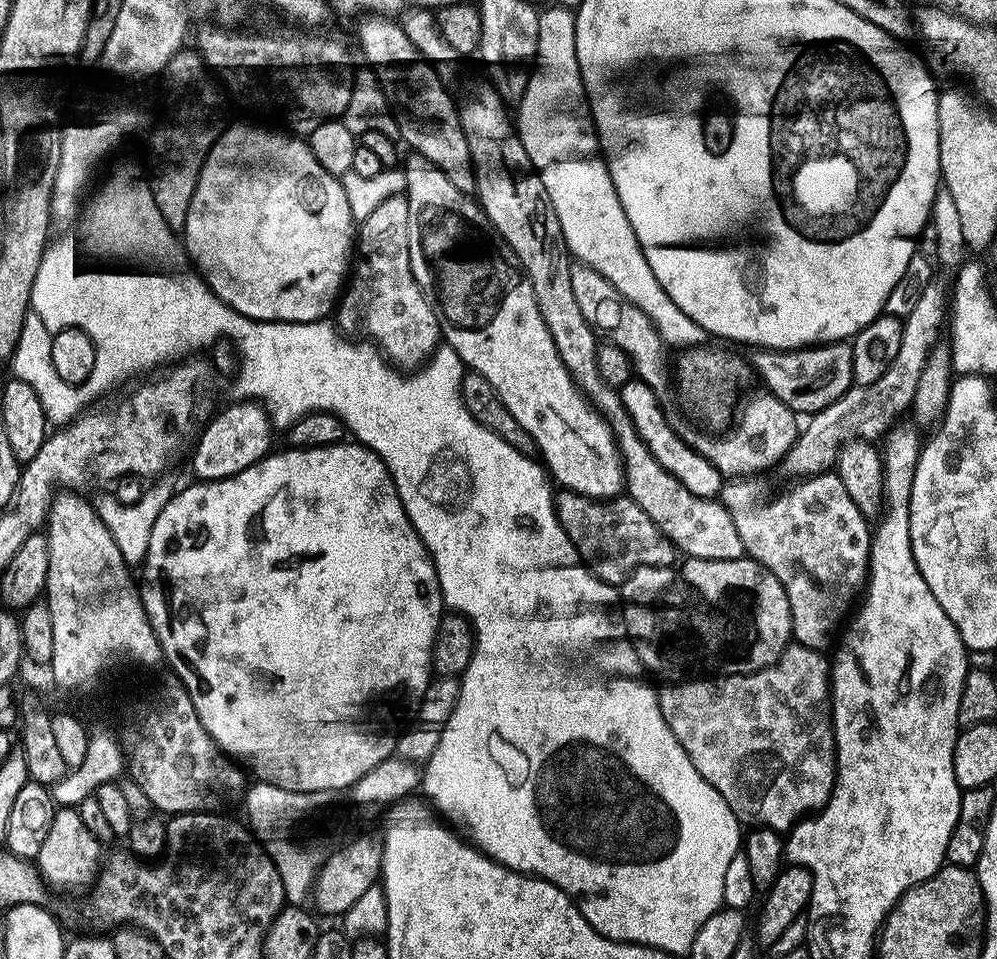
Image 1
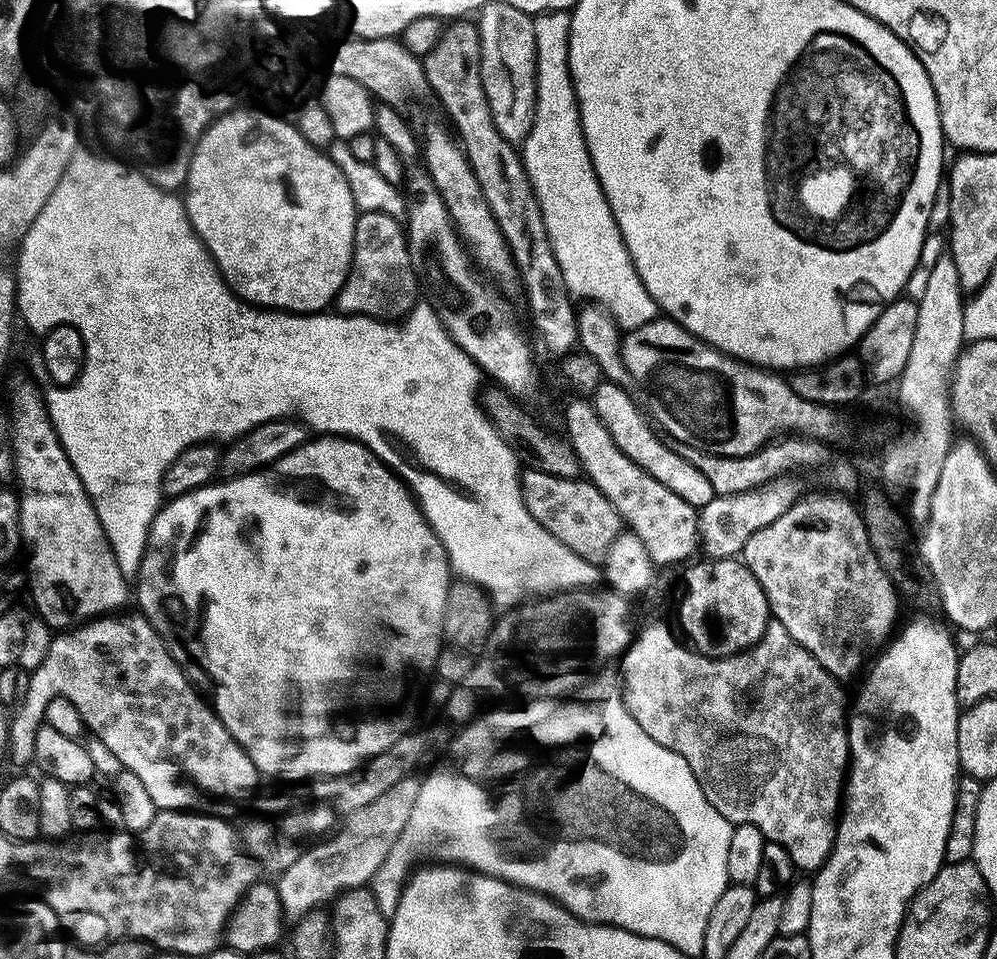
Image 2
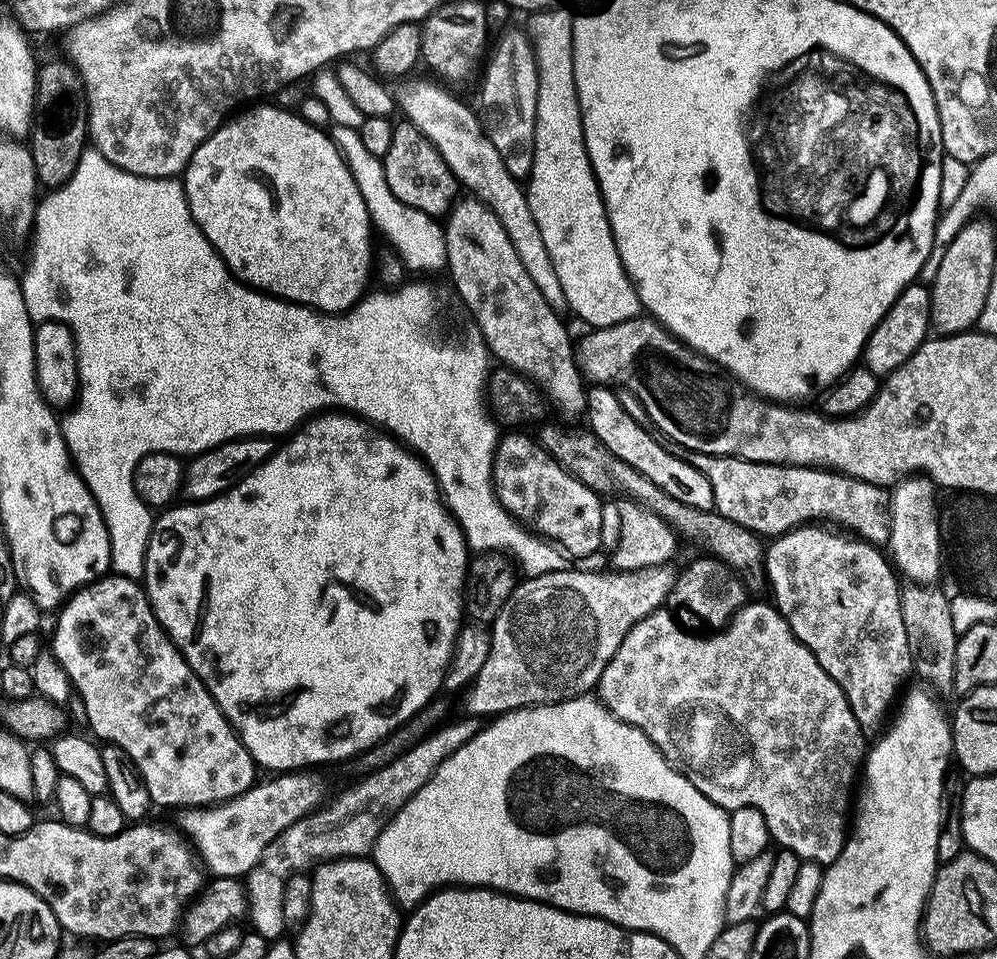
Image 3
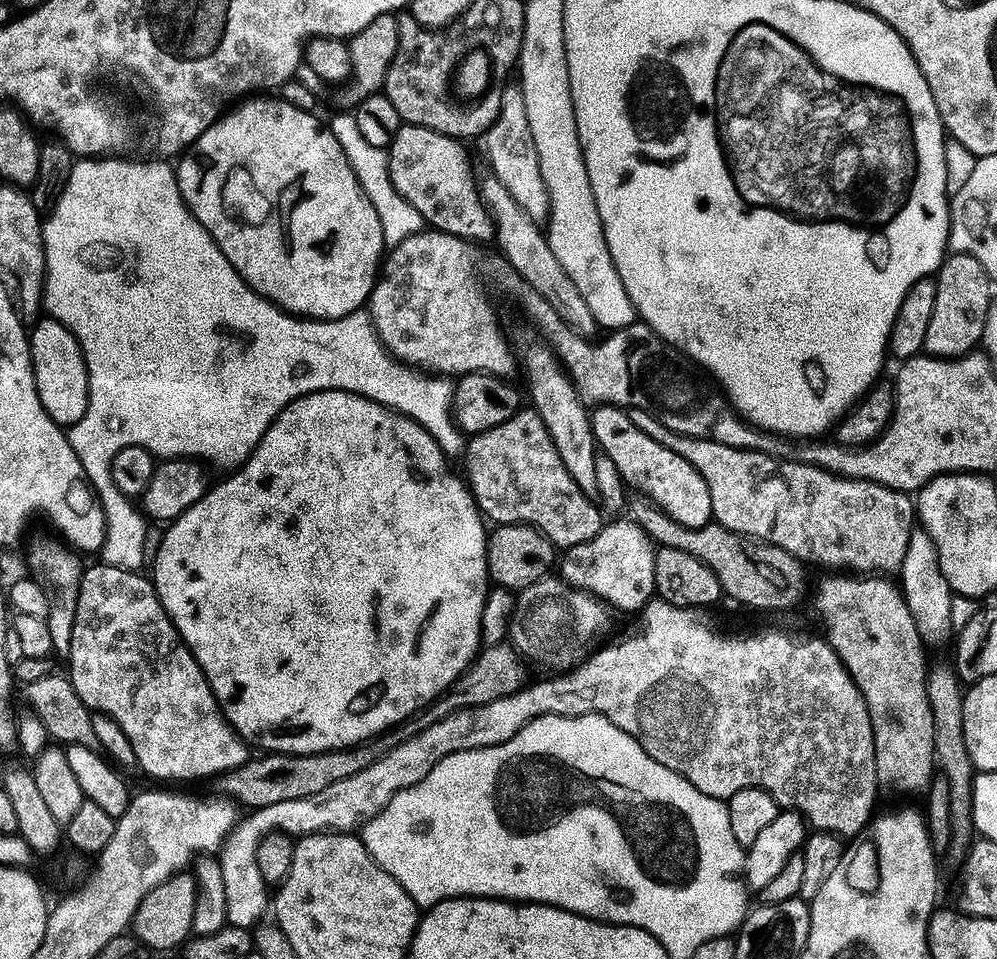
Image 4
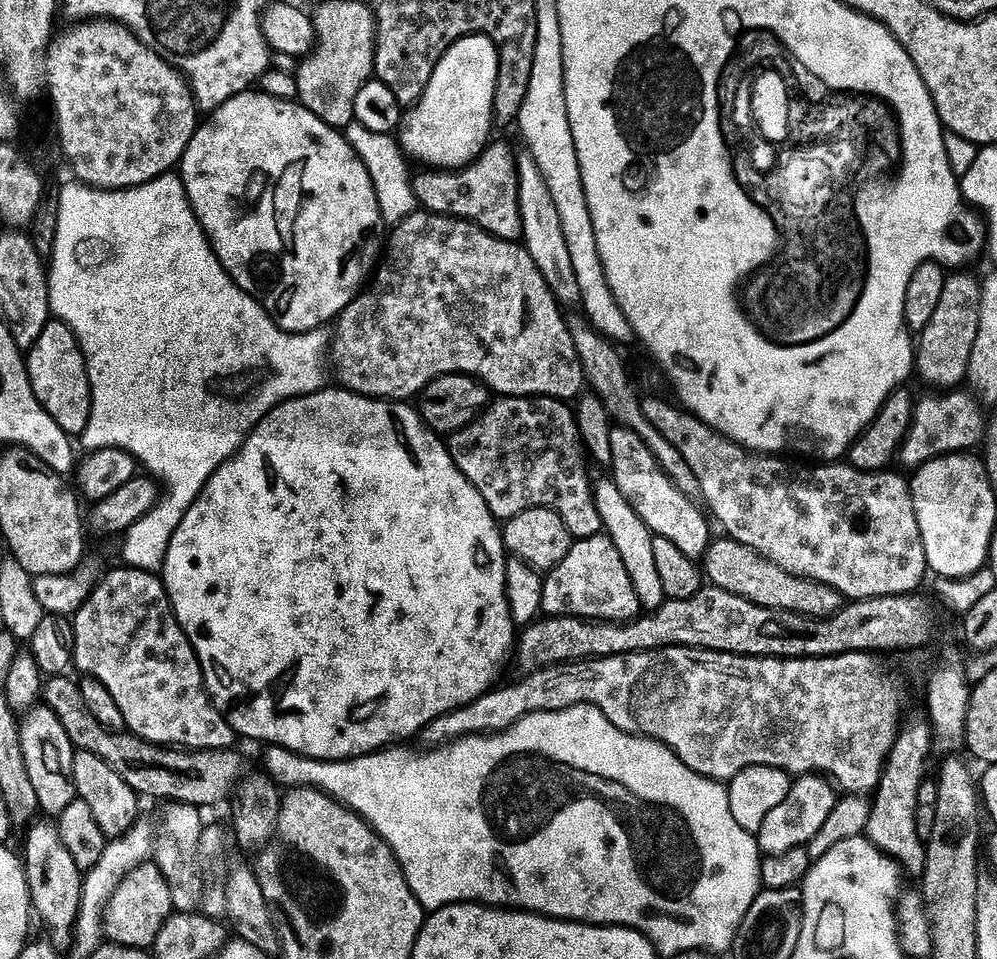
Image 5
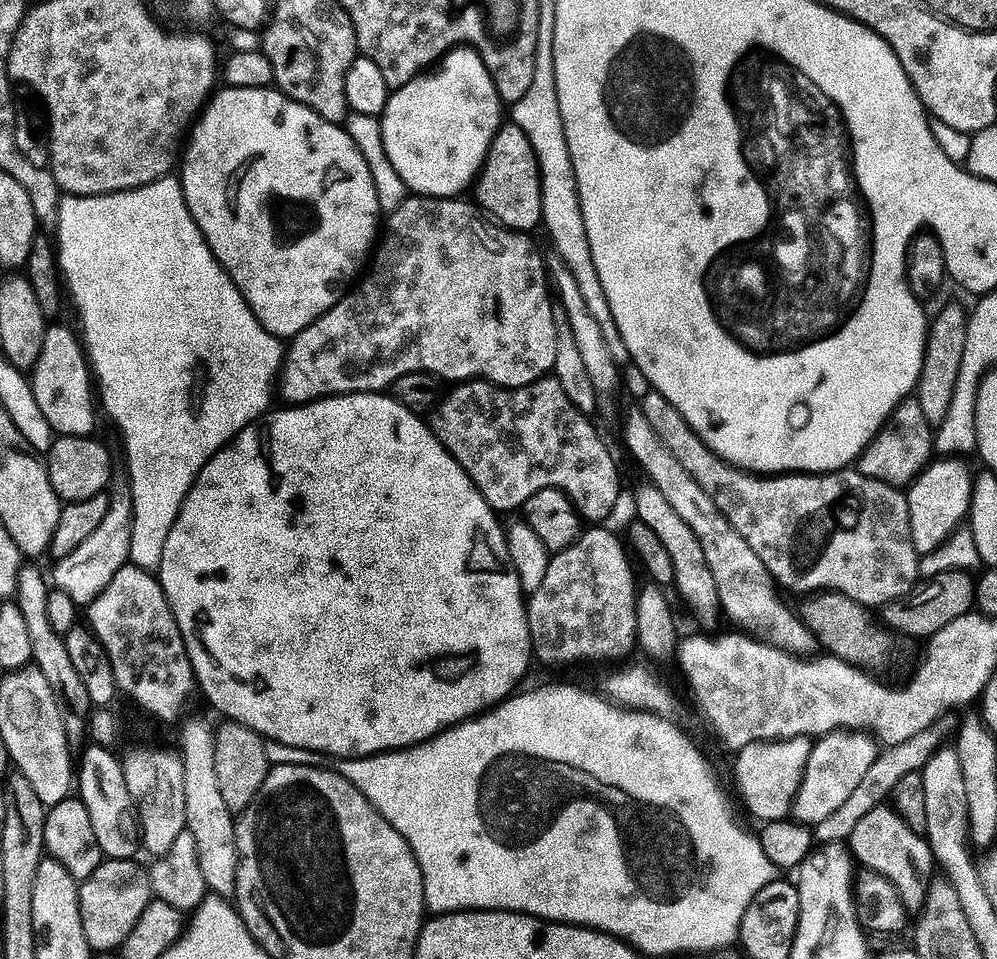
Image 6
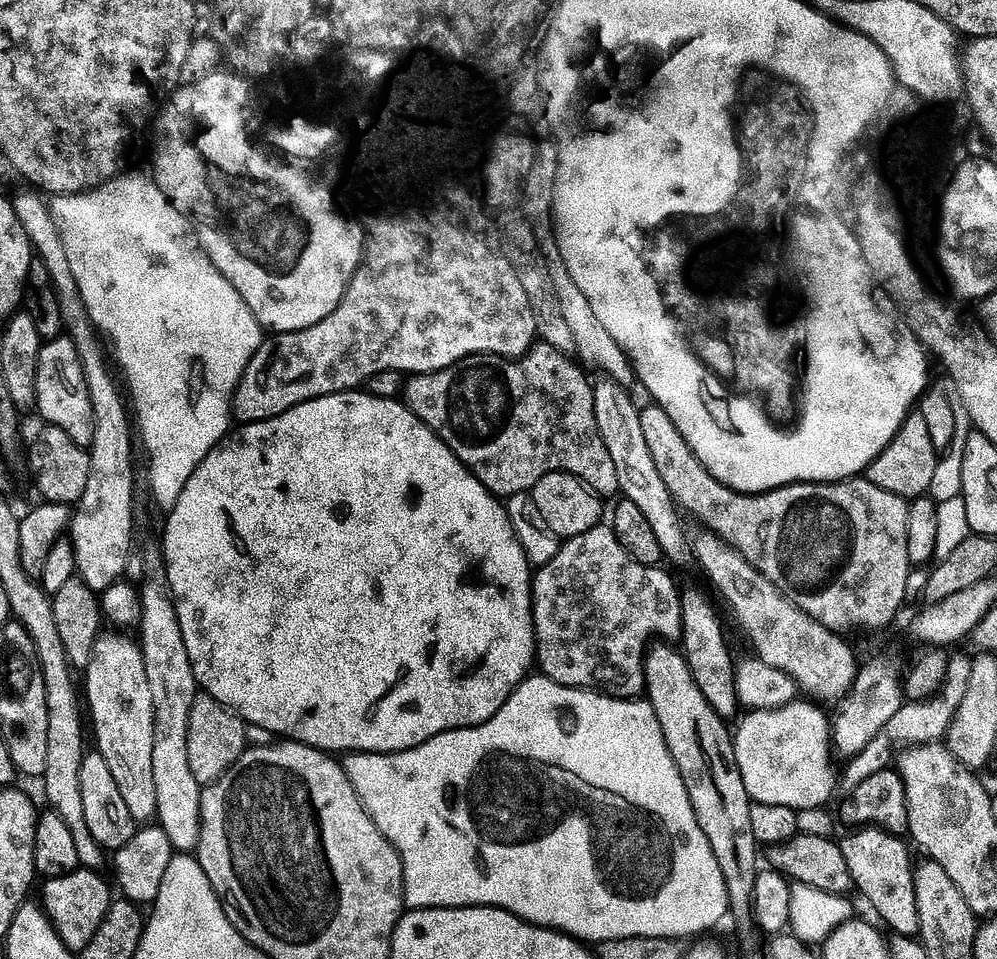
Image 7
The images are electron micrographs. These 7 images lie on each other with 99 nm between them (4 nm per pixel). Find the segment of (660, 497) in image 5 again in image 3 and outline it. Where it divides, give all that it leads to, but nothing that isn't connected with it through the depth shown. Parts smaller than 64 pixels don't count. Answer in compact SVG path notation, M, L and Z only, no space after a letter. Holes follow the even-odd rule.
M592 386L588 388L587 420L591 435L597 436L602 446L610 450L610 454L626 462L626 466L638 470L638 474L654 482L654 486L661 488L667 496L699 512L711 513L715 509L714 486L710 486L706 474L702 474L694 466L690 466L685 460L675 456L667 447L663 448L651 436L653 433L649 429L638 426L638 422L634 422L634 418L630 418L630 414L622 410L619 395L611 387Z

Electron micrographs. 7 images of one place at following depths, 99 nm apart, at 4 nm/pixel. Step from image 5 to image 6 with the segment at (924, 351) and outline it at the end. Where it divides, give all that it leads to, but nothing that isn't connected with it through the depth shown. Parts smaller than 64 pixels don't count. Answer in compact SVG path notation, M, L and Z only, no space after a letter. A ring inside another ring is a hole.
M958 304L948 305L929 327L927 350L924 352L924 364L917 384L916 399L922 408L926 420L933 430L940 428L950 412L950 403L957 388L958 374L961 373L962 357L968 341L968 312Z

